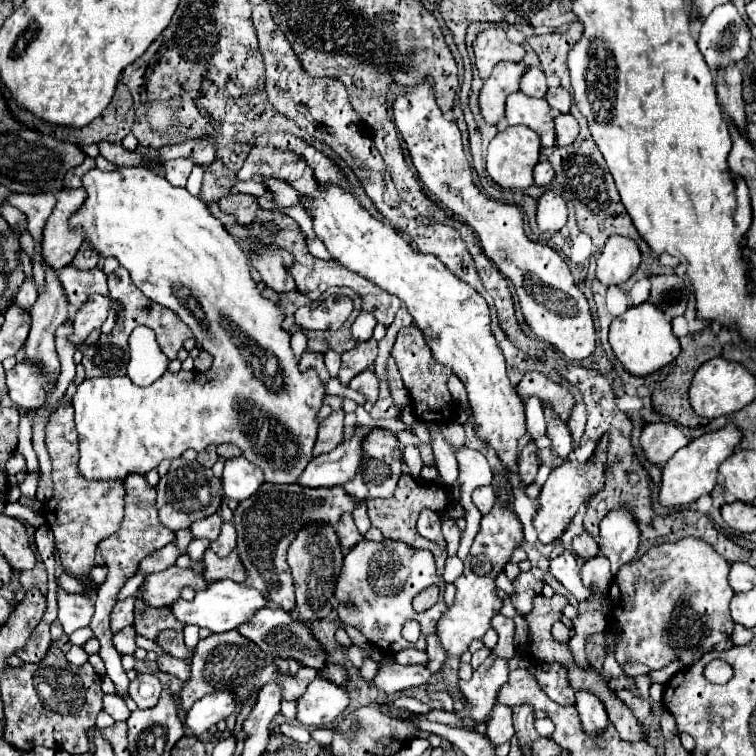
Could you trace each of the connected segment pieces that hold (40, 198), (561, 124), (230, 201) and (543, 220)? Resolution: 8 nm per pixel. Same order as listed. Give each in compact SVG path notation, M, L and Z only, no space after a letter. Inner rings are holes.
M9 194L7 202L13 204L15 208L19 208L25 216L27 216L27 224L29 224L29 234L33 238L33 242L39 246L39 240L43 236L43 224L47 222L47 216L51 214L51 208L55 208L57 204L57 196L55 194Z
M571 114L555 116L555 128L557 128L557 146L573 144L575 136L579 134L579 124Z
M227 194L219 200L219 206L225 214L231 214L239 220L239 224L249 224L255 220L255 212L259 212L259 202L257 196L247 196L247 194Z
M547 190L537 200L537 224L541 232L561 230L567 224L567 214L565 200L553 190Z

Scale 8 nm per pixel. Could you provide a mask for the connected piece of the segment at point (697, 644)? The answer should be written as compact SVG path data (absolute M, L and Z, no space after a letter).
M681 538L673 544L653 546L639 560L633 560L631 564L619 568L609 588L609 598L613 606L609 626L617 642L617 662L641 662L651 670L661 670L671 660L681 658L683 664L689 666L705 652L711 652L717 642L731 638L733 620L729 614L729 602L735 592L729 588L727 582L729 568L731 564L721 554L717 554L707 542L697 538Z

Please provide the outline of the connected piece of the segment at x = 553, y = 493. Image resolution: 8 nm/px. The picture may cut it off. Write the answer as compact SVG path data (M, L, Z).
M607 434L601 438L599 446L595 448L593 456L589 458L589 462L581 464L577 460L567 460L551 472L551 476L543 484L543 490L539 496L541 510L537 512L537 518L533 520L533 526L543 544L551 544L557 538L561 538L561 534L565 532L567 524L573 520L573 516L577 514L581 504L589 496L595 496L597 492L601 492L605 488L605 472L607 472Z

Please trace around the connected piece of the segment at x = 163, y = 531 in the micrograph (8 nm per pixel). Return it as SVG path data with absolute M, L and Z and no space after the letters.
M131 474L127 476L125 480L125 486L127 486L127 496L125 496L125 518L121 522L121 528L105 538L101 544L99 544L99 552L105 560L105 566L109 568L109 574L107 574L107 580L103 582L103 586L97 590L97 596L95 596L95 614L91 618L91 624L89 628L93 630L93 636L99 640L101 644L101 650L99 650L99 656L103 658L105 662L105 668L107 668L107 676L113 680L115 684L115 690L117 690L117 696L121 698L127 698L127 690L129 690L129 678L121 666L121 654L115 650L113 642L111 642L111 610L113 606L117 604L117 594L119 590L123 588L123 584L135 576L137 568L139 568L139 560L143 560L143 556L149 556L151 552L167 546L169 542L175 540L175 532L171 532L169 528L163 528L163 524L159 524L159 514L157 514L157 508L155 508L155 488L145 480L145 476L139 476L139 474Z

